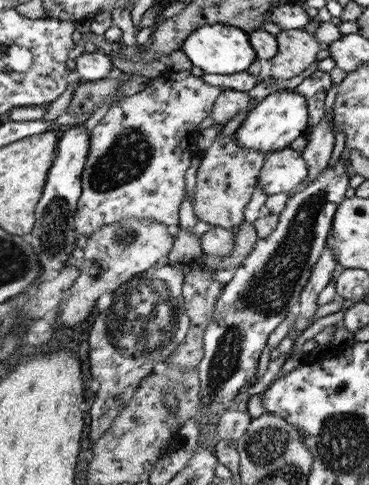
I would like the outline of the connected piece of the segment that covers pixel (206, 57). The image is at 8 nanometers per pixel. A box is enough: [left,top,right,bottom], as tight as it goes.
[180,24,258,74]

